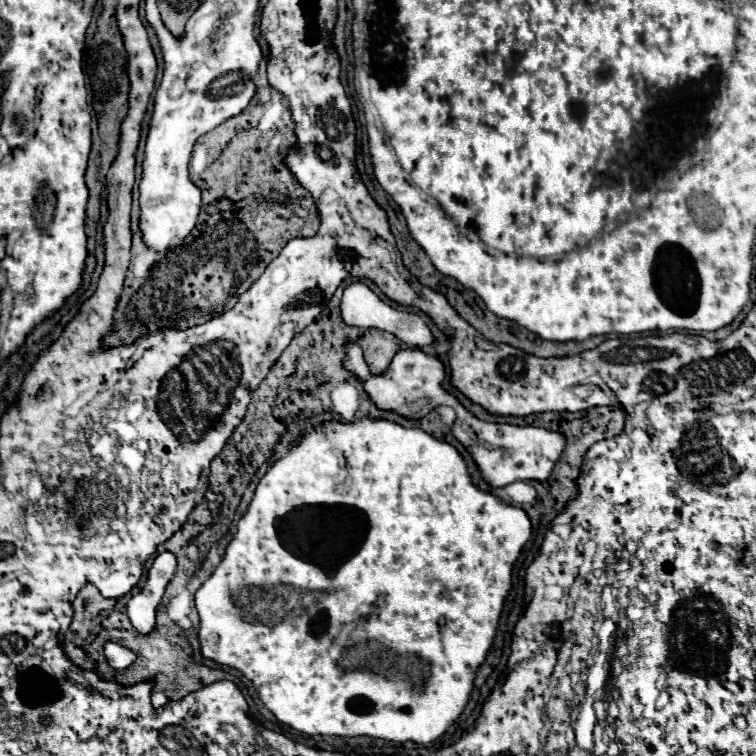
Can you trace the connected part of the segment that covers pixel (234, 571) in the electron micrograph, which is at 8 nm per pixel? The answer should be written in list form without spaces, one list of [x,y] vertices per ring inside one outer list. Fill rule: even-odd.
[[[363,418],[363,420],[361,420],[361,422],[355,422],[355,424],[341,424],[341,422],[331,422],[331,424],[323,424],[323,426],[321,426],[321,428],[319,428],[319,430],[317,430],[317,432],[311,432],[311,434],[307,434],[307,436],[303,436],[303,438],[301,438],[301,440],[299,440],[299,442],[297,442],[297,444],[295,444],[295,446],[293,446],[293,448],[291,448],[291,450],[289,450],[289,452],[287,452],[287,454],[285,454],[285,456],[283,456],[283,458],[281,458],[281,460],[277,460],[277,462],[275,462],[275,464],[273,464],[273,466],[271,466],[271,468],[269,468],[269,470],[267,470],[267,474],[265,474],[265,476],[263,476],[263,478],[261,478],[261,480],[259,480],[259,484],[257,484],[257,490],[255,490],[255,496],[253,496],[253,500],[251,500],[251,504],[249,504],[249,508],[247,508],[247,512],[245,512],[245,516],[243,516],[243,518],[241,518],[241,520],[239,520],[239,526],[237,526],[237,534],[235,534],[235,538],[233,538],[233,542],[231,542],[231,544],[229,544],[229,546],[227,546],[227,550],[225,550],[225,556],[223,556],[223,560],[221,560],[221,564],[219,564],[219,566],[217,566],[217,570],[215,570],[215,572],[213,572],[213,574],[211,574],[211,578],[209,578],[209,580],[207,580],[207,582],[205,582],[205,584],[203,584],[203,586],[201,586],[201,588],[199,588],[199,590],[197,590],[197,592],[195,592],[195,606],[197,606],[197,612],[199,612],[199,618],[201,618],[201,624],[199,624],[199,640],[201,640],[201,654],[203,654],[203,656],[205,656],[205,658],[211,658],[211,660],[215,660],[215,662],[219,662],[219,664],[223,664],[223,666],[231,666],[231,668],[237,668],[237,670],[241,670],[241,672],[243,672],[243,674],[245,674],[245,676],[247,676],[247,678],[249,678],[249,680],[251,680],[251,682],[253,682],[253,684],[255,684],[255,688],[257,688],[257,692],[259,692],[259,698],[261,698],[261,700],[263,700],[263,704],[265,704],[265,706],[267,706],[267,708],[269,708],[269,710],[271,710],[271,712],[273,712],[273,714],[275,714],[275,718],[277,718],[277,720],[279,720],[279,722],[283,722],[283,724],[287,724],[287,726],[291,726],[291,728],[295,728],[295,730],[297,730],[297,732],[303,732],[303,734],[311,734],[311,736],[315,736],[315,734],[329,734],[329,736],[359,736],[359,734],[365,734],[365,736],[373,736],[373,738],[383,738],[383,740],[393,740],[393,742],[405,742],[405,740],[413,740],[413,742],[417,742],[417,744],[429,744],[429,742],[433,742],[433,740],[437,740],[437,738],[439,738],[439,736],[441,736],[441,734],[443,734],[443,732],[445,732],[445,730],[447,730],[447,728],[449,728],[449,726],[451,726],[451,724],[453,724],[453,722],[455,722],[455,720],[457,720],[457,716],[459,716],[459,714],[461,714],[461,712],[463,712],[463,708],[465,708],[465,704],[467,704],[467,700],[469,700],[469,692],[471,692],[471,688],[473,688],[473,678],[475,678],[475,672],[477,672],[477,668],[479,668],[479,664],[481,664],[481,662],[483,662],[483,660],[485,660],[485,656],[487,656],[487,650],[489,650],[489,646],[491,646],[491,644],[493,644],[493,638],[495,638],[495,630],[497,630],[497,624],[499,624],[499,614],[501,614],[501,610],[503,610],[503,602],[505,602],[505,596],[507,596],[507,592],[509,592],[509,588],[511,588],[511,568],[513,568],[513,562],[515,562],[515,560],[517,560],[517,556],[519,556],[519,552],[521,552],[521,548],[523,548],[523,546],[525,546],[525,542],[527,542],[527,540],[529,540],[529,536],[531,536],[531,522],[529,522],[529,518],[527,518],[527,514],[525,514],[525,512],[523,512],[523,510],[521,510],[521,508],[515,508],[515,506],[509,506],[509,504],[505,504],[505,502],[501,502],[501,500],[499,500],[499,498],[495,498],[495,496],[493,496],[493,494],[487,494],[487,492],[481,492],[481,490],[479,490],[479,488],[477,488],[477,486],[473,486],[473,482],[471,482],[471,478],[469,478],[469,474],[467,474],[467,466],[465,466],[465,460],[463,460],[463,458],[461,458],[461,454],[459,454],[459,452],[457,452],[457,450],[455,450],[455,448],[453,448],[453,446],[451,446],[451,444],[447,444],[447,442],[441,442],[441,440],[437,440],[437,438],[433,438],[433,436],[429,436],[429,434],[427,434],[427,432],[423,432],[423,430],[419,430],[419,428],[403,428],[403,426],[399,426],[399,424],[395,424],[395,422],[385,422],[385,420],[369,420],[369,418]],[[339,484],[347,484],[347,492],[339,492]],[[249,584],[265,584],[265,586],[261,586],[261,588],[251,588],[251,590],[249,590],[249,600],[241,600],[241,602],[239,602],[239,604],[241,604],[241,608],[243,608],[243,614],[241,614],[241,608],[237,608],[237,604],[233,604],[233,596],[241,596],[241,592],[245,592],[245,588],[249,588]],[[255,602],[257,602],[257,604],[259,604],[259,606],[261,606],[261,608],[259,608],[259,610],[257,610],[257,608],[255,608]],[[241,616],[243,616],[243,618],[245,618],[245,620],[253,620],[253,628],[251,628],[251,626],[247,626],[247,624],[245,624],[245,620],[241,620]],[[336,648],[345,648],[345,650],[343,650],[343,654],[341,654],[341,660],[339,660],[339,657],[338,657],[338,658],[337,658],[337,657],[336,657],[336,656],[334,656],[334,655],[336,655]]]

